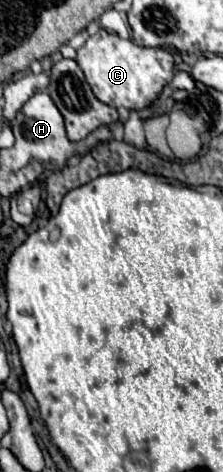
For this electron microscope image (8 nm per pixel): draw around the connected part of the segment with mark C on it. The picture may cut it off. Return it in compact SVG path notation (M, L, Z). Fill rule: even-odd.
M101 26L95 35L91 35L81 49L77 49L77 65L83 69L85 79L95 93L95 97L111 107L125 107L125 109L143 109L151 105L159 91L173 79L173 55L161 47L139 47L133 39L121 39L117 33L107 33Z

